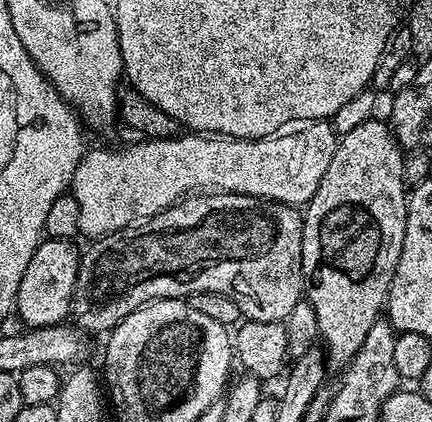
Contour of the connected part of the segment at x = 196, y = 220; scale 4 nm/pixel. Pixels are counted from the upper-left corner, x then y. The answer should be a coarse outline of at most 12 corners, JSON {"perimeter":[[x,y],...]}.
{"perimeter":[[189,194],[81,251],[71,319],[107,334],[199,292],[282,322],[291,204]]}

